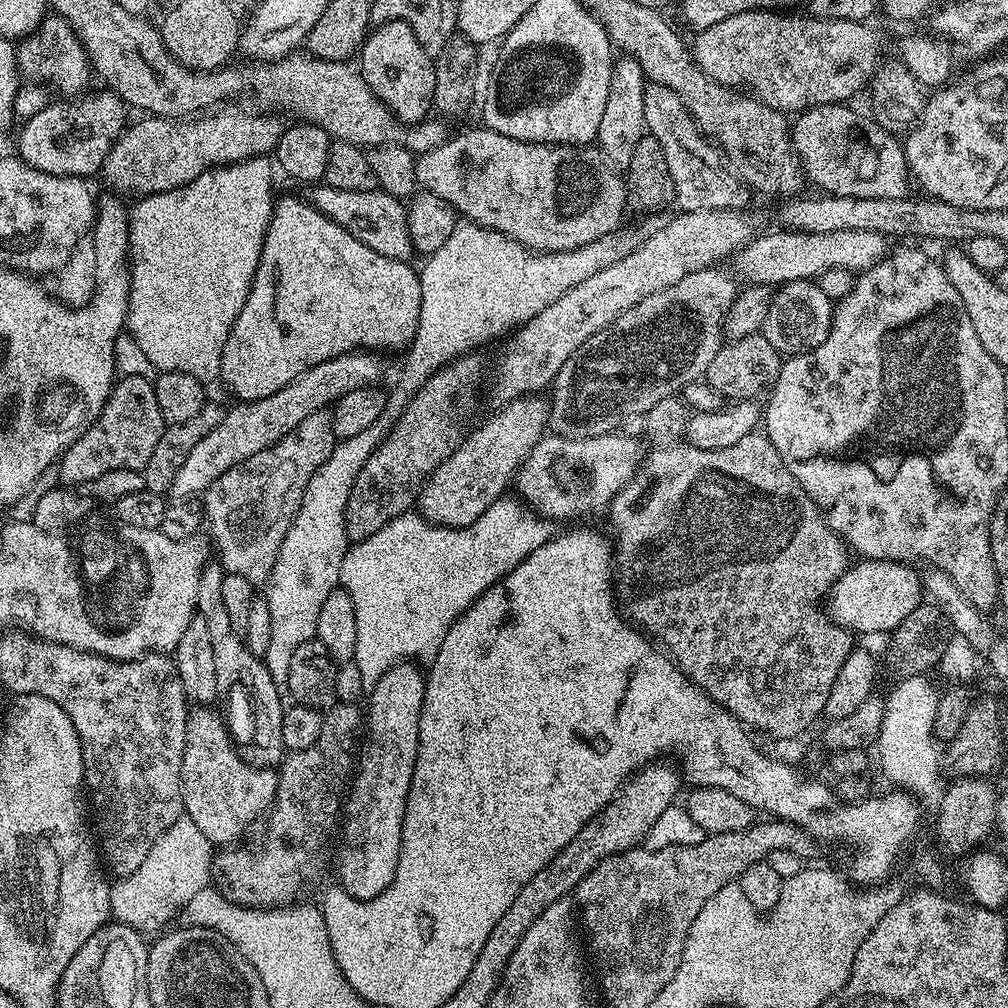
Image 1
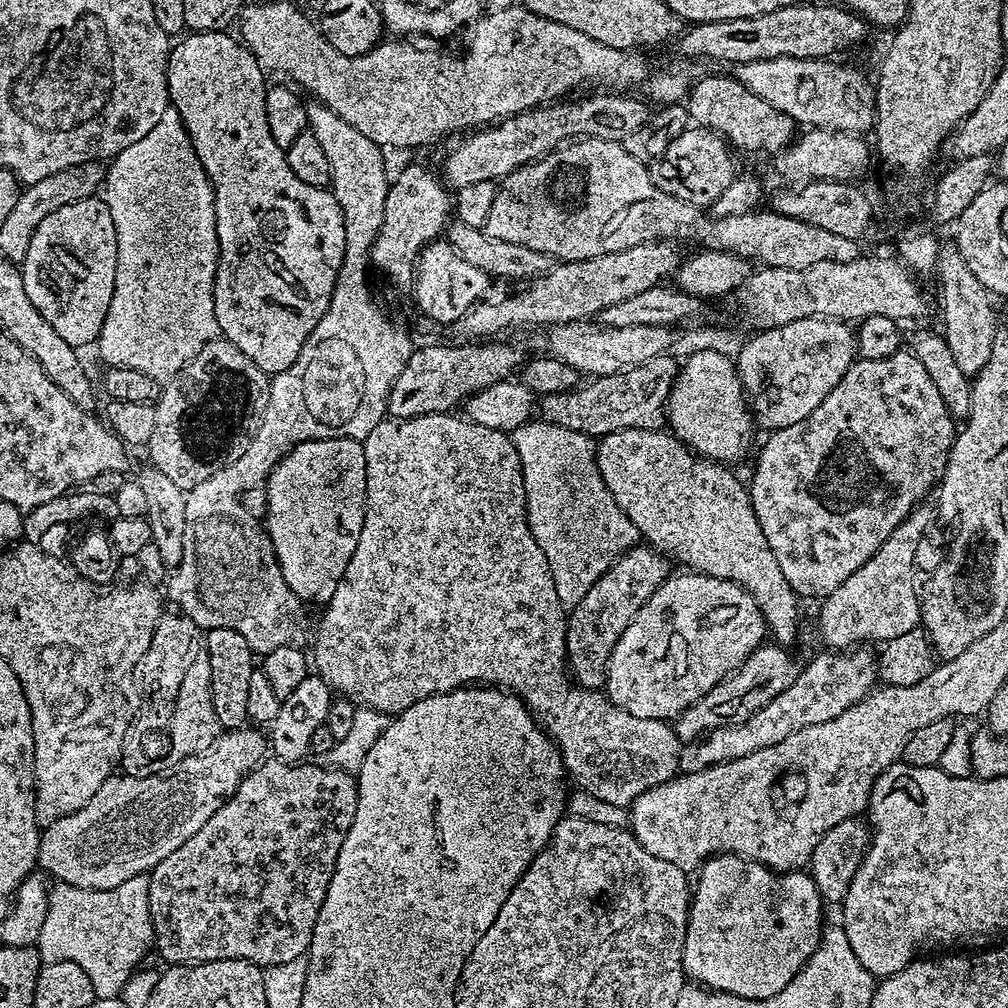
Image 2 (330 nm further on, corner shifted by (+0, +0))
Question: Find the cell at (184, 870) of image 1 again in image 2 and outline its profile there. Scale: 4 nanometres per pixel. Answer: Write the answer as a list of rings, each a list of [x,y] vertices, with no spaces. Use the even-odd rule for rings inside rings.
[[[143,875],[122,882],[122,886],[97,892],[53,883],[48,894],[46,922],[42,922],[34,947],[44,964],[74,962],[90,978],[97,1000],[114,1000],[153,944],[148,876]]]

